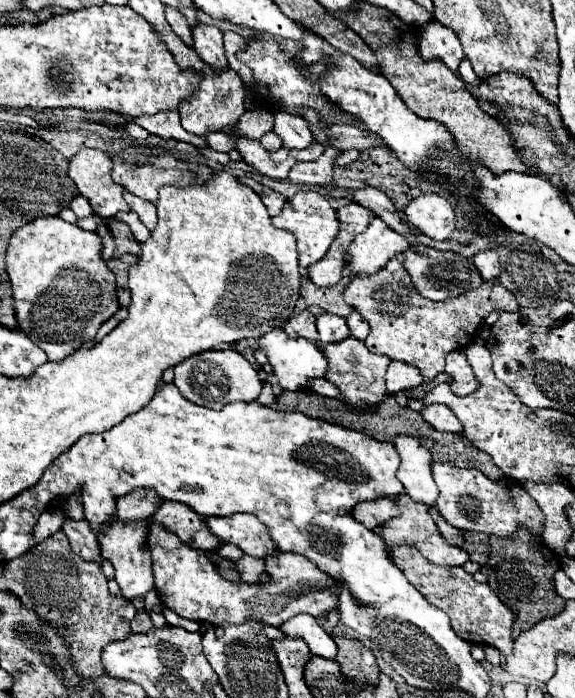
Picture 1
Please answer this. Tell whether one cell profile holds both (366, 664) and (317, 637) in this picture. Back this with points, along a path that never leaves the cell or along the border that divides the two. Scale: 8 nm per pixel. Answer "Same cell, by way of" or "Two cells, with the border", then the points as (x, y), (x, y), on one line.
Two cells, with the border (329, 633), (331, 635), (331, 638), (333, 638), (333, 640), (335, 641), (335, 644), (338, 648), (338, 652), (335, 656), (335, 659)

